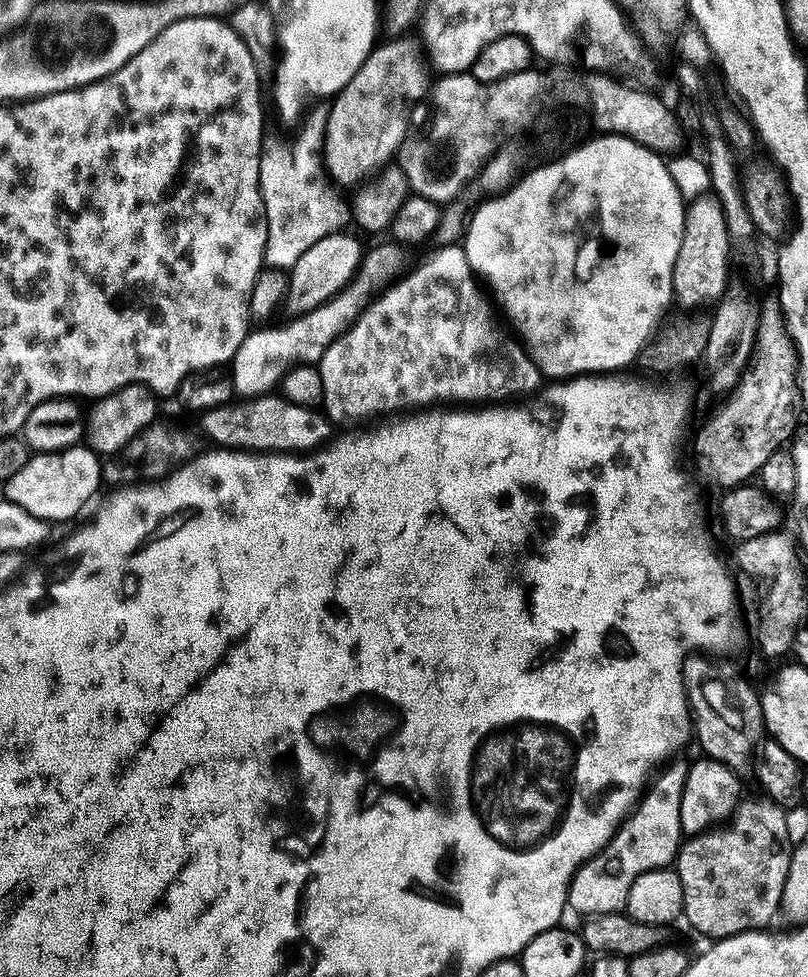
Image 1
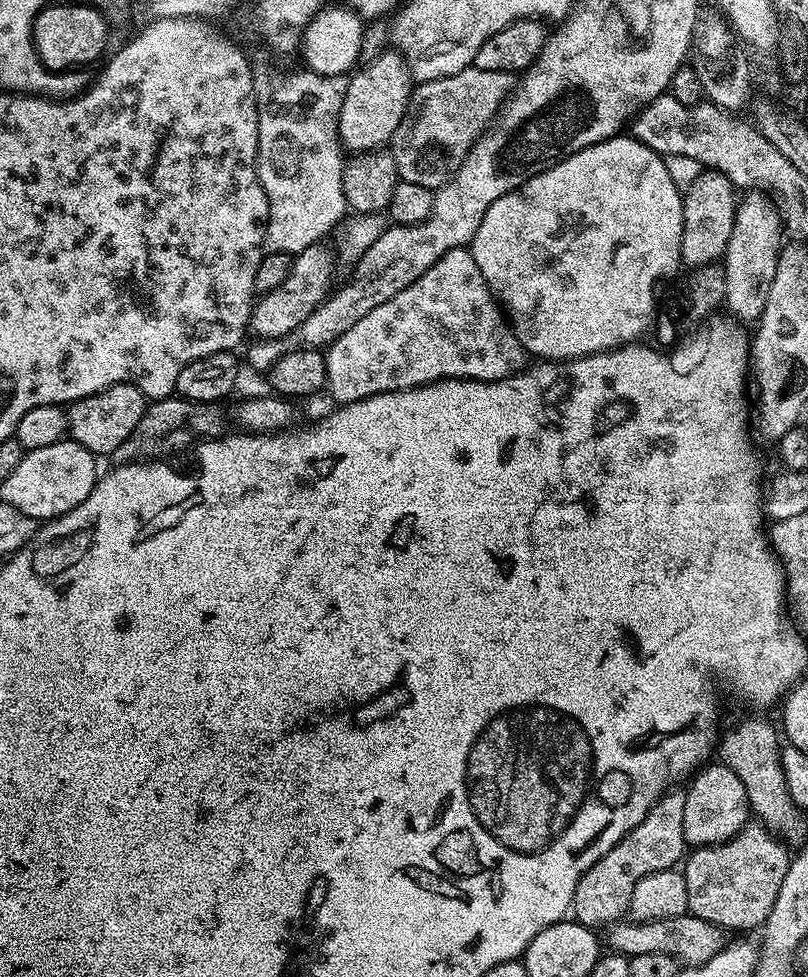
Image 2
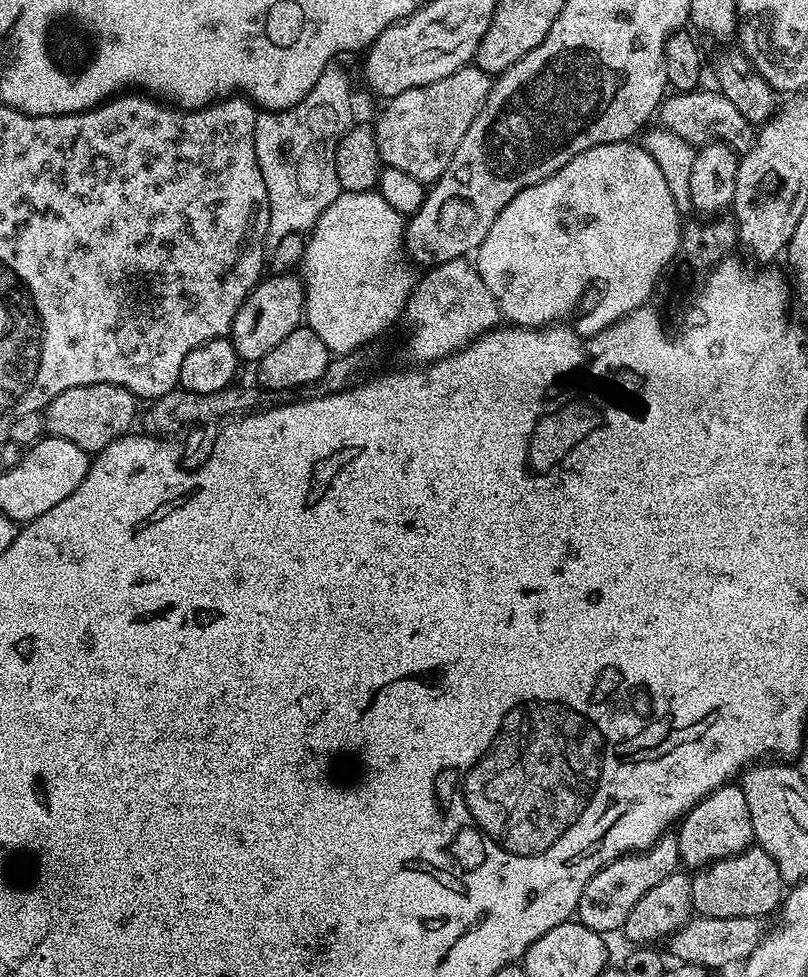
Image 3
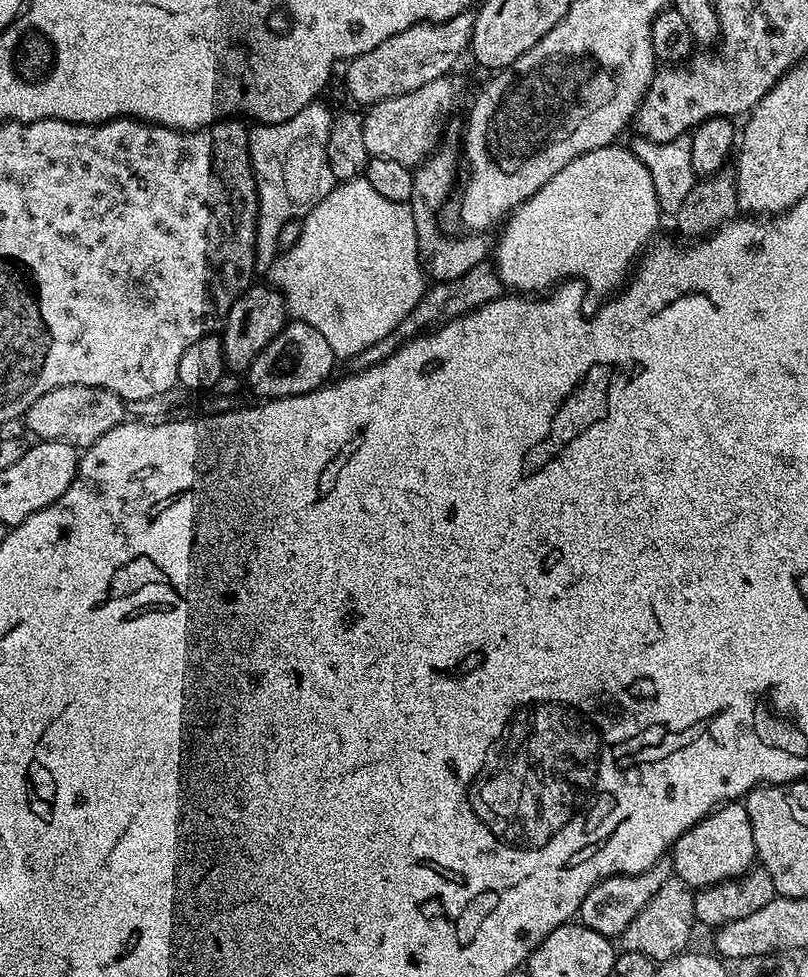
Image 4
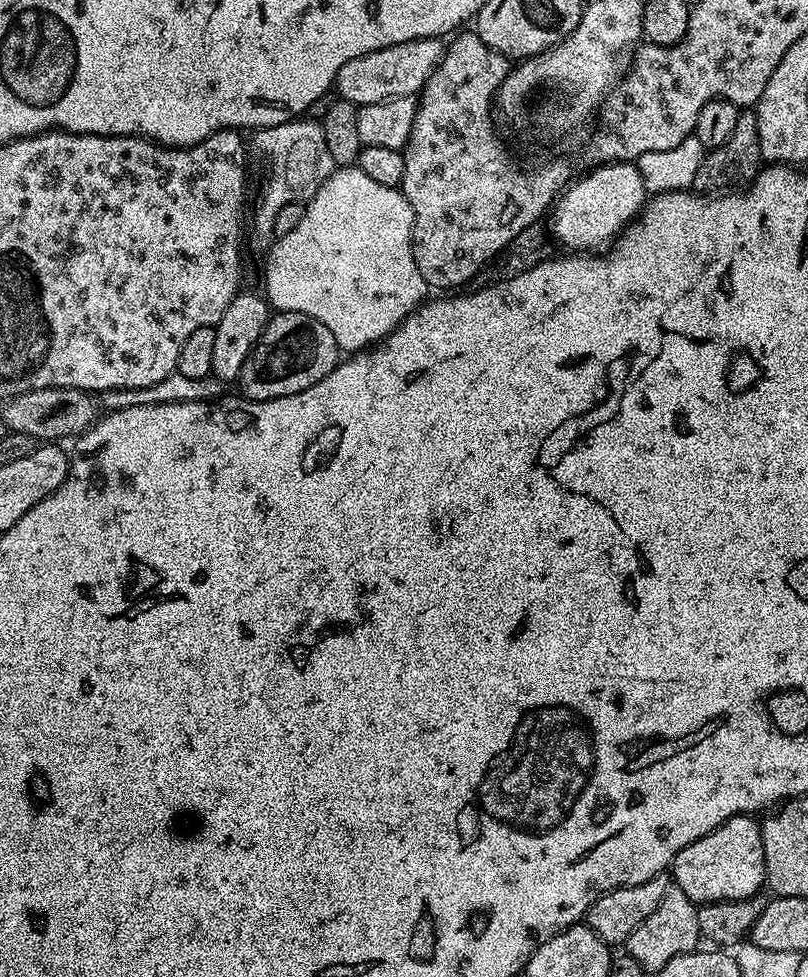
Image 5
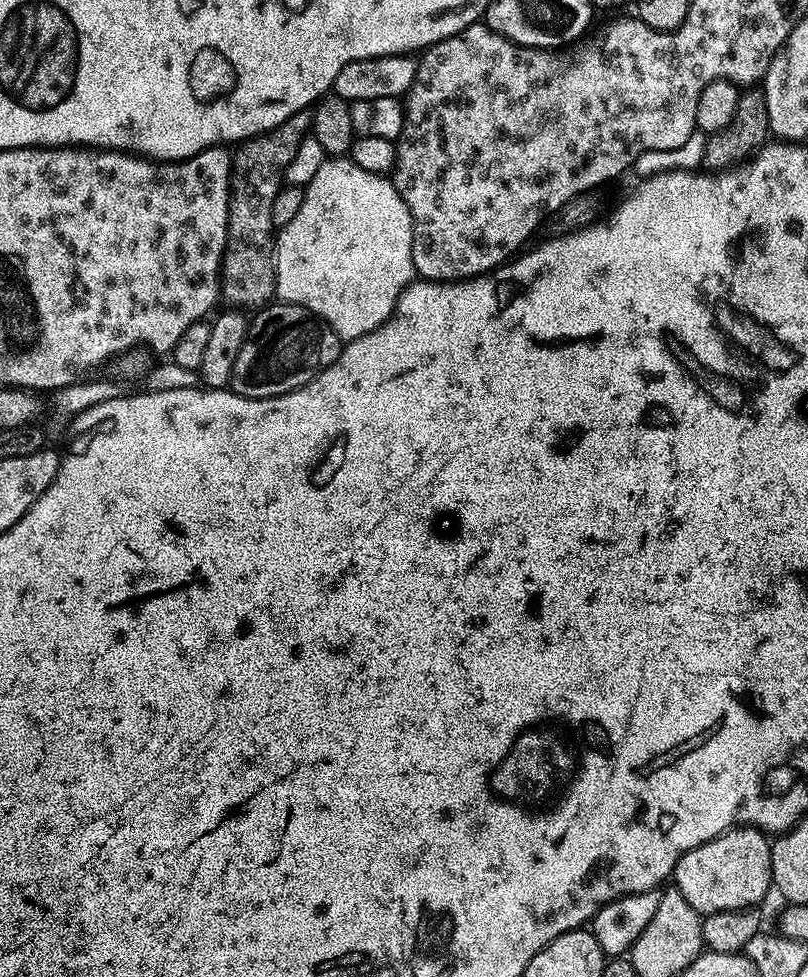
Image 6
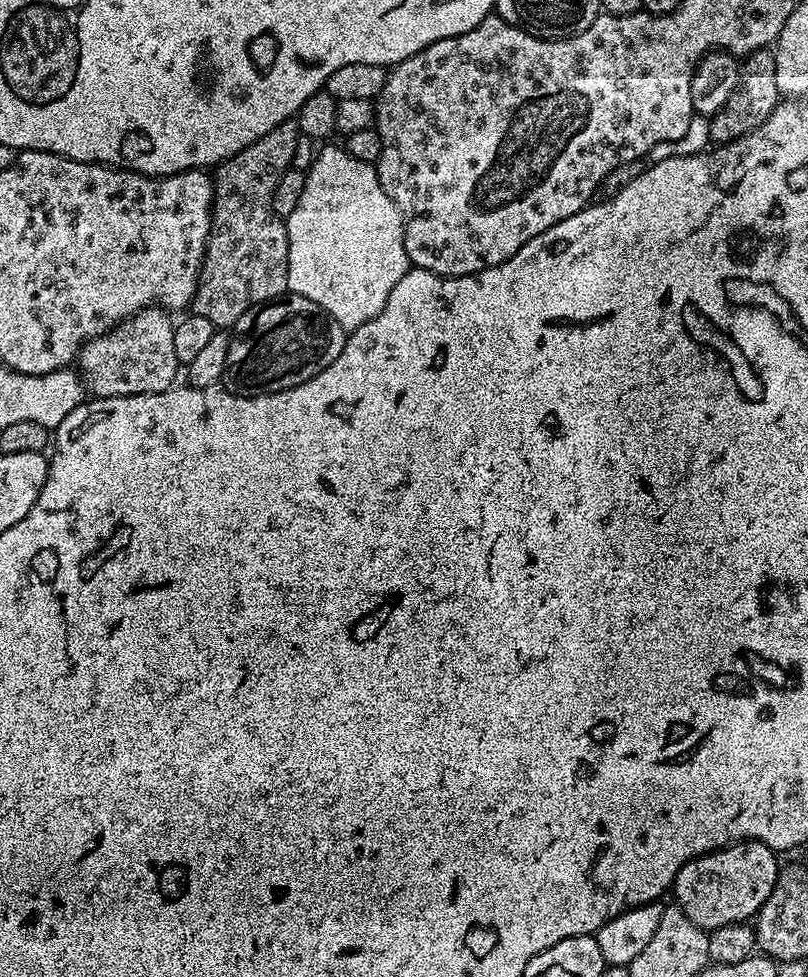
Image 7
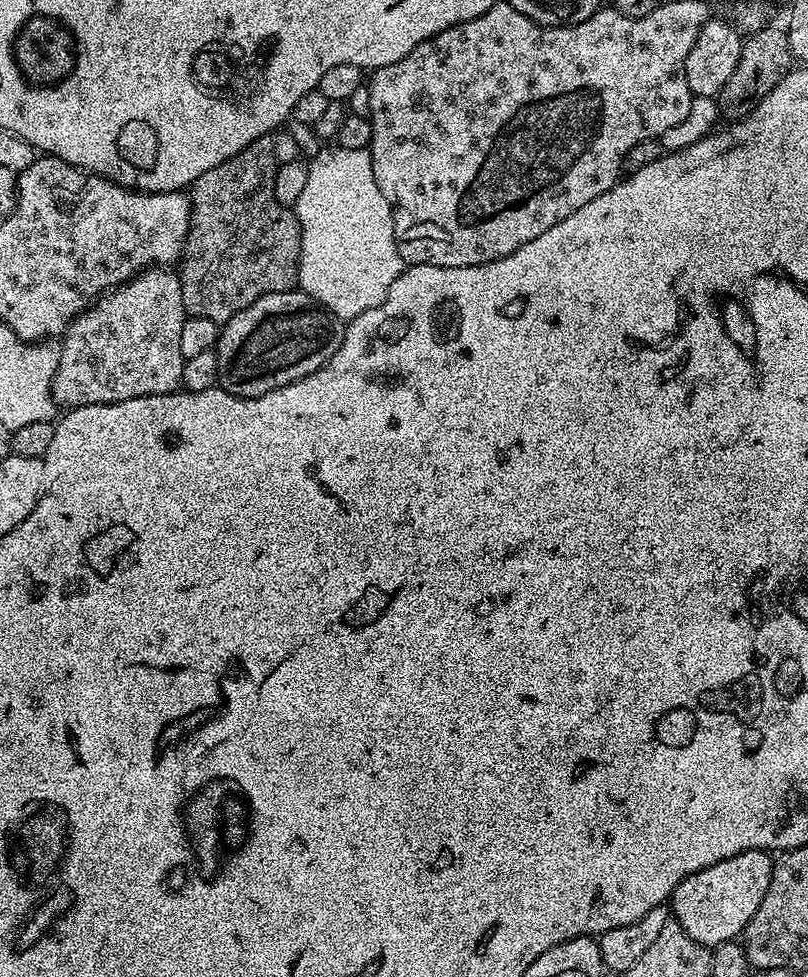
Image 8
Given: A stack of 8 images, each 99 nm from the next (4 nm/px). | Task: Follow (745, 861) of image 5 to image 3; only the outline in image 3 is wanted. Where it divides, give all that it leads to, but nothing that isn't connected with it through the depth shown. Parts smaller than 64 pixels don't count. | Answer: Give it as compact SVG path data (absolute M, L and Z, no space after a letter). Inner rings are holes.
M736 782L714 789L707 798L684 813L678 824L680 863L688 870L703 870L716 860L744 852L752 843L750 806L746 806L743 787Z

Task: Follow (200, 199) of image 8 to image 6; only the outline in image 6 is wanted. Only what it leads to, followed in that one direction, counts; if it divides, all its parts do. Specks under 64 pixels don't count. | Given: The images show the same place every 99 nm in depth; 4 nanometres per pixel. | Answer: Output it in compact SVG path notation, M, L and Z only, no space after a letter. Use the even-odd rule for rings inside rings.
M305 110L286 118L278 126L262 136L243 141L232 156L232 178L228 186L228 241L224 258L220 261L220 296L228 299L233 309L251 310L267 305L276 296L276 232L270 218L270 206L274 206L274 194L285 183L284 171L290 166L290 158L298 154L298 146L309 135L312 127L311 111Z

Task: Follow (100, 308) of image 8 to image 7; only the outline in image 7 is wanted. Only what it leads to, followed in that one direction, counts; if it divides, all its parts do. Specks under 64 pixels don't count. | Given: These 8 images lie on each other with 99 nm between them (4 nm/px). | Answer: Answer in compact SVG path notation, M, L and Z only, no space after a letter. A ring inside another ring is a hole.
M143 308L130 319L87 340L80 349L79 364L78 375L85 389L96 398L165 392L177 383L173 317L162 308Z

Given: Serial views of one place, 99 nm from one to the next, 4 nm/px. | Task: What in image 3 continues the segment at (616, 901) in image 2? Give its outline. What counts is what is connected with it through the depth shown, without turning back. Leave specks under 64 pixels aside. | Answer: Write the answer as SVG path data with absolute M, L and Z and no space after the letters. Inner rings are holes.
M676 834L658 837L645 852L619 856L602 870L598 870L598 874L594 874L590 882L586 882L582 890L582 898L578 898L575 911L579 923L601 934L619 933L624 927L626 918L630 918L630 910L634 910L634 906L638 904L638 898L642 898L646 890L654 890L658 882L670 878L670 874L674 874L680 867L680 851Z

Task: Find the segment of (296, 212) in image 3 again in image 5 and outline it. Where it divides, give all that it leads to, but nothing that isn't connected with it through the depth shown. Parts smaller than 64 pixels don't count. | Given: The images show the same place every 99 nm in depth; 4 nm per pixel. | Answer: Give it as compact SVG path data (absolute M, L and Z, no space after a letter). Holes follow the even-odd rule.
M319 119L287 120L284 124L275 124L269 128L257 128L251 136L251 151L253 148L268 167L268 177L260 192L260 205L256 208L256 240L267 245L273 239L272 227L274 218L278 218L278 210L290 204L307 204L322 182L326 182L326 178L332 175L334 165L326 146L324 126Z

